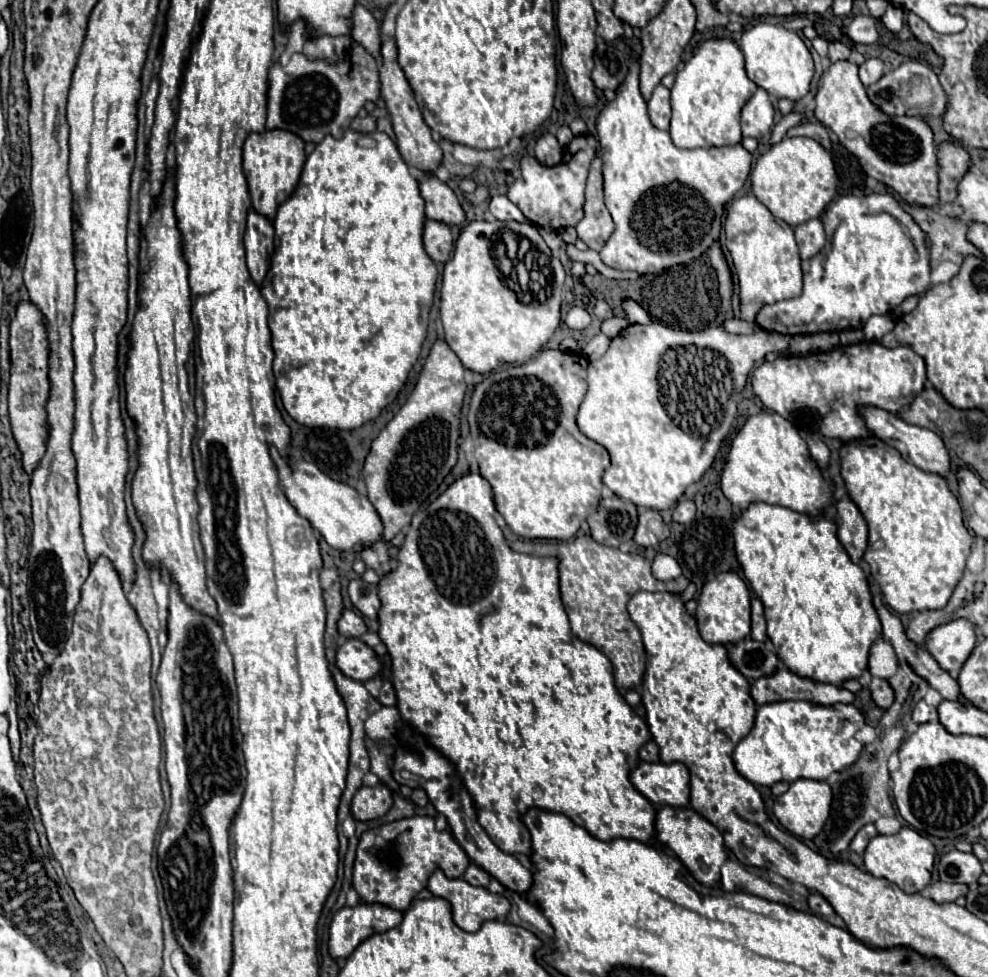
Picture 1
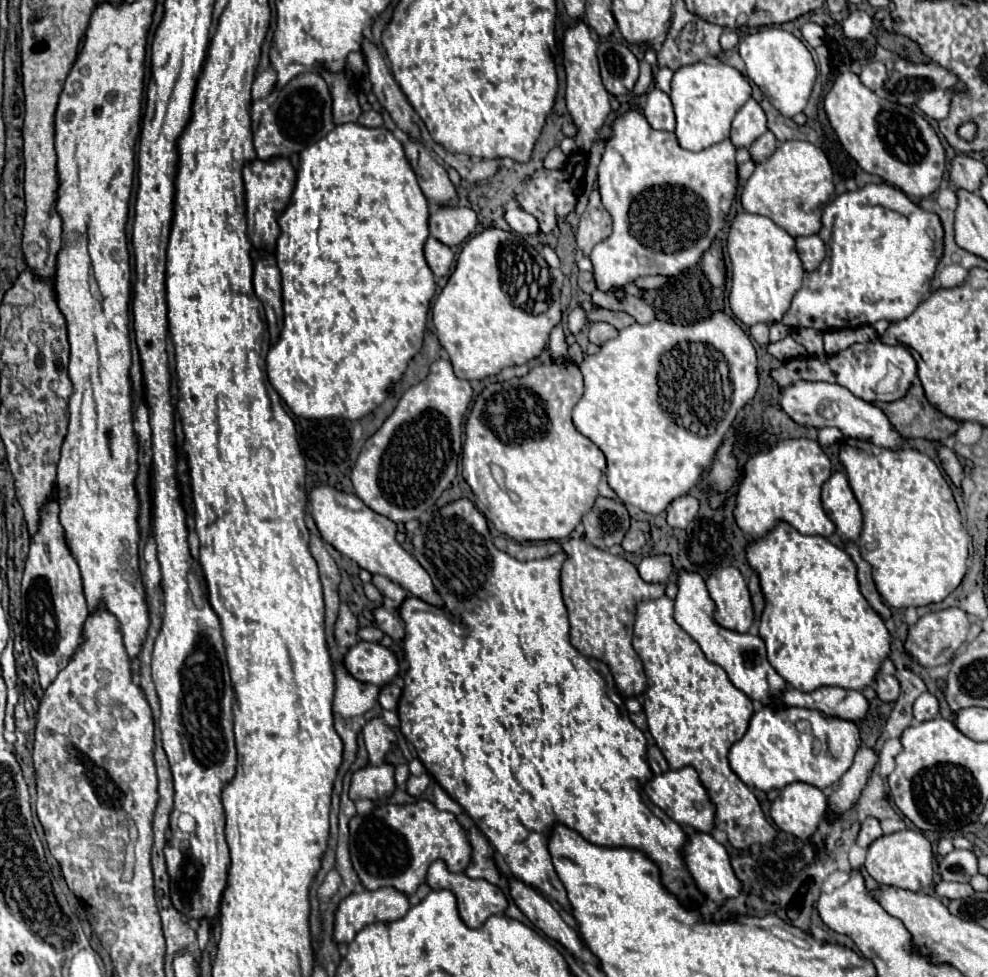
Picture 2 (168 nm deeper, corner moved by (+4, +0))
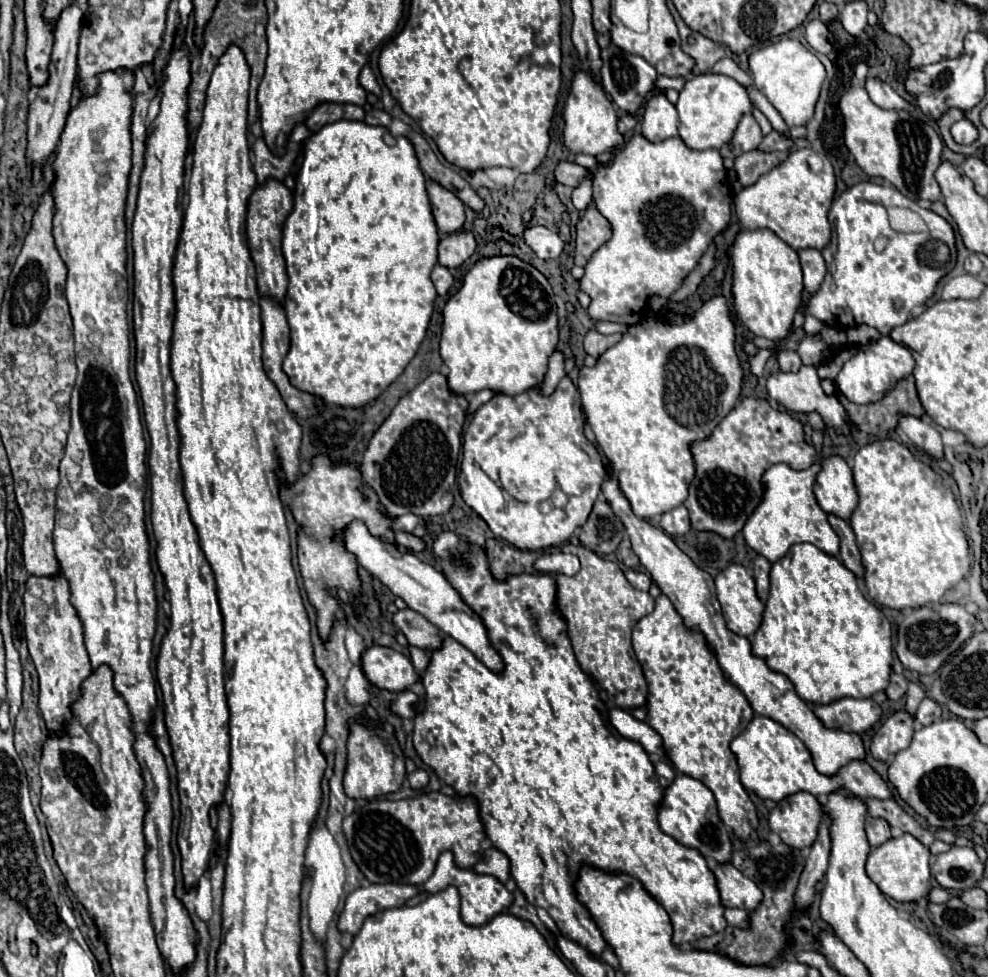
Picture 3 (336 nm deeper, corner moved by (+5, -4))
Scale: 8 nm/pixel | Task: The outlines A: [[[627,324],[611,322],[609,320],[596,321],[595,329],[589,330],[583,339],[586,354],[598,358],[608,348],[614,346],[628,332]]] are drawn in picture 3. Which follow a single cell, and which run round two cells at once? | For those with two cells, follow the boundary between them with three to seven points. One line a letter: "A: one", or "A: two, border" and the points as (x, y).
A: two, border (595, 328), (597, 331), (607, 335), (616, 332), (622, 335)

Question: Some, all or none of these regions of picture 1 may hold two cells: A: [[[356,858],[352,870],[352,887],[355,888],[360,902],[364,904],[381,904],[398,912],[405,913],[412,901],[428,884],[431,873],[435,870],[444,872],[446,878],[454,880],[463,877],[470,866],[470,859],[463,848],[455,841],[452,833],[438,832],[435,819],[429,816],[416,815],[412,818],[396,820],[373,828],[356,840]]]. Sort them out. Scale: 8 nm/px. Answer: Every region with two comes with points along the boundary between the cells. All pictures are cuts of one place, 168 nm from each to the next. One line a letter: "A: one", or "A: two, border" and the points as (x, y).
A: one

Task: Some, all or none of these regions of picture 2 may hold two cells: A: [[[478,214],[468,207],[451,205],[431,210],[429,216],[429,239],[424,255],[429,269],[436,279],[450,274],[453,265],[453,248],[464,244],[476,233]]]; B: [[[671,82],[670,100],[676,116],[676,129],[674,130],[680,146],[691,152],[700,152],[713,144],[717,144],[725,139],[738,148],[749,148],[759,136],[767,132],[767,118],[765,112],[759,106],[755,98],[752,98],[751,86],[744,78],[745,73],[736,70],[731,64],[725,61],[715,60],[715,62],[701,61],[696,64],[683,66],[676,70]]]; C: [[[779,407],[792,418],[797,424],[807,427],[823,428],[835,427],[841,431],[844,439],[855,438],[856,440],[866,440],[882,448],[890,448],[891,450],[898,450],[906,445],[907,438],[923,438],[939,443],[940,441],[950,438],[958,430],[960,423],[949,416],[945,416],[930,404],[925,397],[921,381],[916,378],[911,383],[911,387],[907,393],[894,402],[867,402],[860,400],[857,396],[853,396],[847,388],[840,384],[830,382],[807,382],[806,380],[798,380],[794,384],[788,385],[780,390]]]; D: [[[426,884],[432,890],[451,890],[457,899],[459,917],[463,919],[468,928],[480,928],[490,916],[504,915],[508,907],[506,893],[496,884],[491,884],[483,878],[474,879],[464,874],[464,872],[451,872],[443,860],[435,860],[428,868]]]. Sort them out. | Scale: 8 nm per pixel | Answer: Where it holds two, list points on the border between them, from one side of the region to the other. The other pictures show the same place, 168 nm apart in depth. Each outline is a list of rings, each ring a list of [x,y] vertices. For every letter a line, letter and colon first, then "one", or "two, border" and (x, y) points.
A: two, border (430, 235), (441, 242), (452, 249)
B: two, border (751, 96), (732, 119), (729, 138)
C: two, border (873, 404), (881, 410), (890, 426), (904, 439)
D: one

